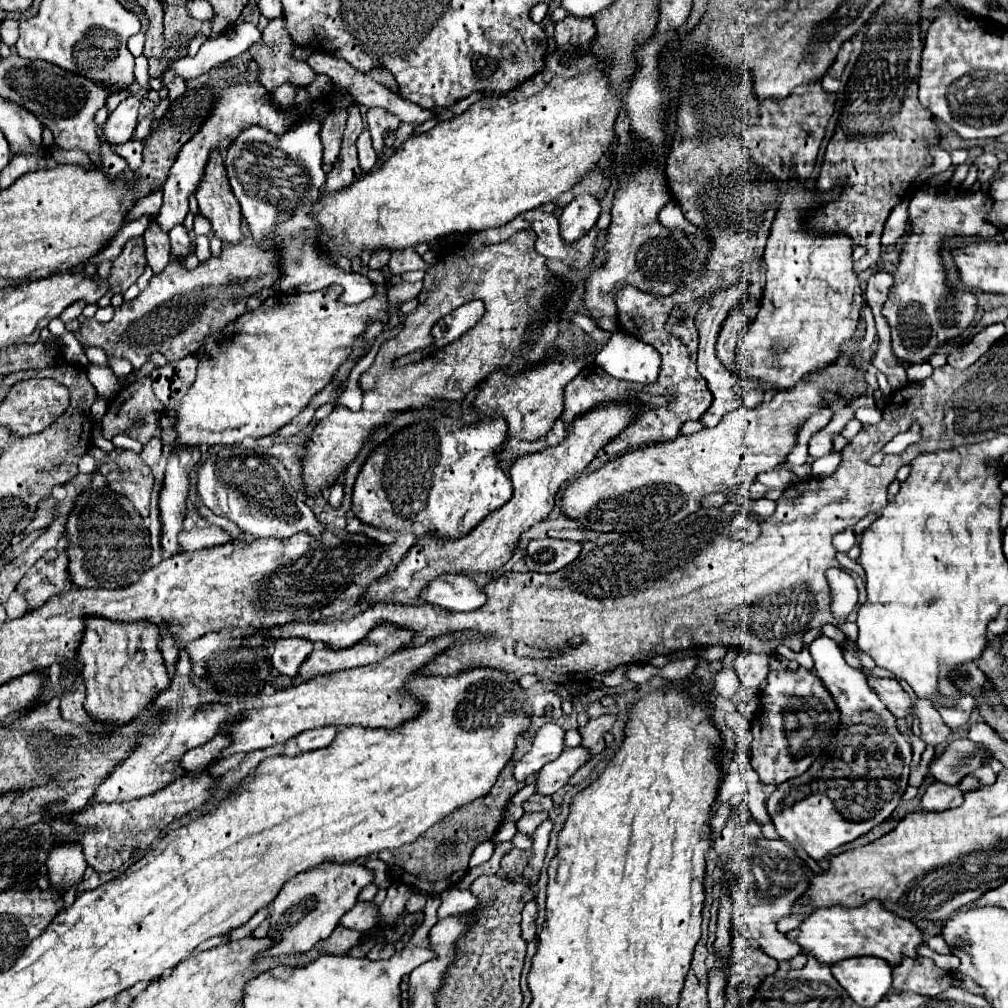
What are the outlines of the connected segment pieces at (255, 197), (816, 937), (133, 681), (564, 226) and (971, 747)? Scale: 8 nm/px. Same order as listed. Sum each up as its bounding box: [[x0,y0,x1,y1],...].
[[225,120,375,304],[793,902,923,966],[79,616,171,724],[559,194,601,244],[929,740,987,784]]

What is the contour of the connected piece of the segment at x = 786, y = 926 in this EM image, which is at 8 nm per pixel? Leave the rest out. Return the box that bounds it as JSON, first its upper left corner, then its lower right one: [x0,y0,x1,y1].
[777,915,804,934]

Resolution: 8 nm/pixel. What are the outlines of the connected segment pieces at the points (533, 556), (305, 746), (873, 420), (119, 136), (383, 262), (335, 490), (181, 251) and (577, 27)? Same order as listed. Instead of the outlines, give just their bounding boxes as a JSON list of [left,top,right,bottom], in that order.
[[525,538,581,572],[297,726,339,752],[855,407,882,425],[103,96,139,146],[368,250,391,269],[328,481,343,508],[169,224,193,260],[555,16,595,48]]

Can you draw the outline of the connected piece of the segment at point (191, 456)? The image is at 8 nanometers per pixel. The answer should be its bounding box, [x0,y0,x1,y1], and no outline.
[159,448,199,554]

